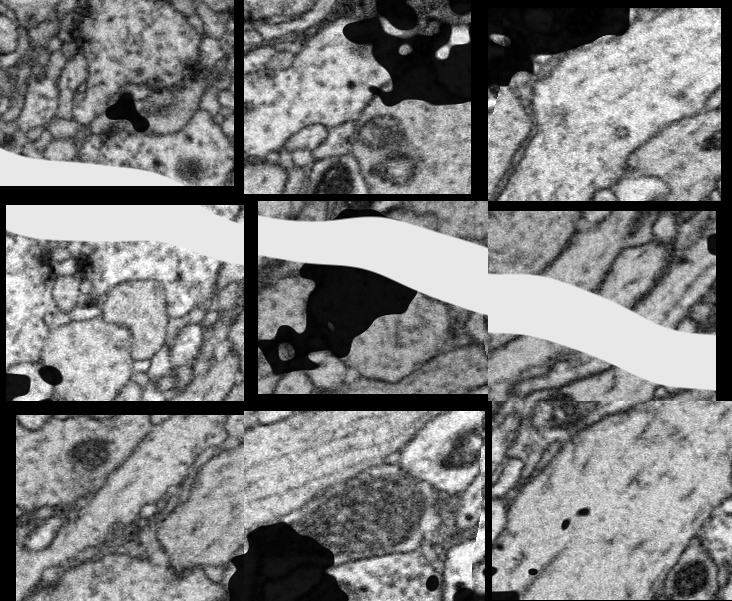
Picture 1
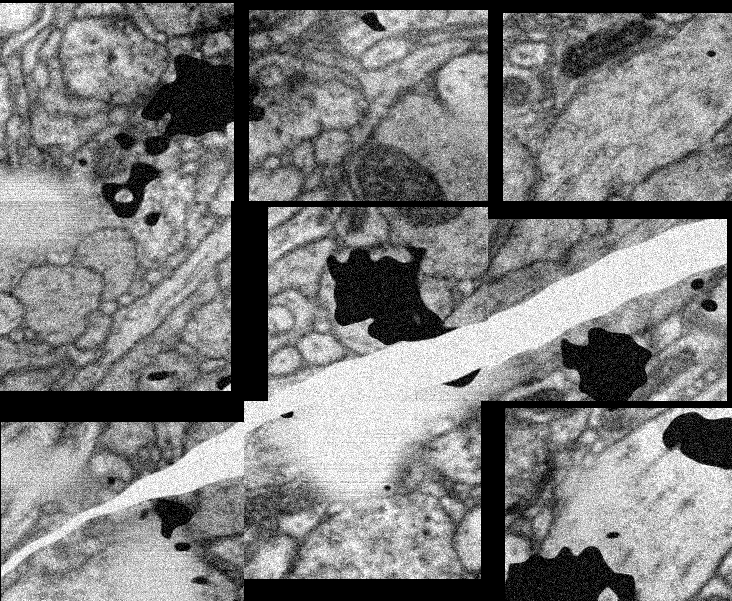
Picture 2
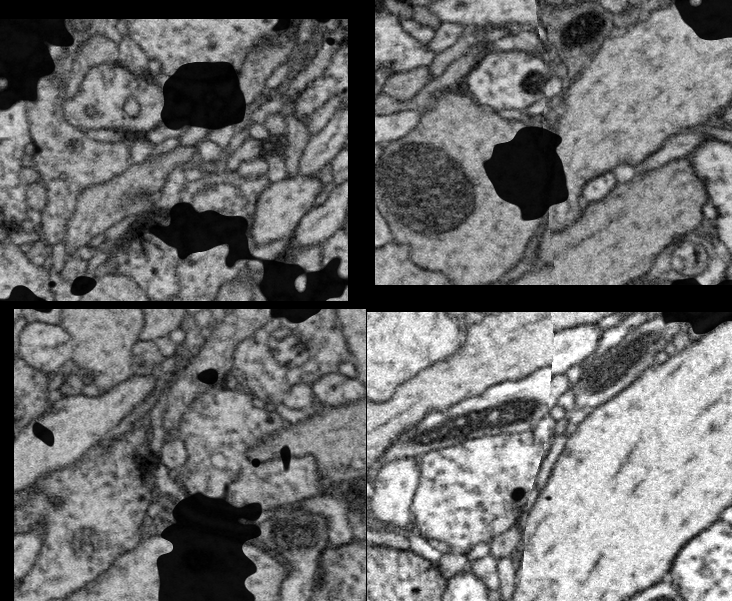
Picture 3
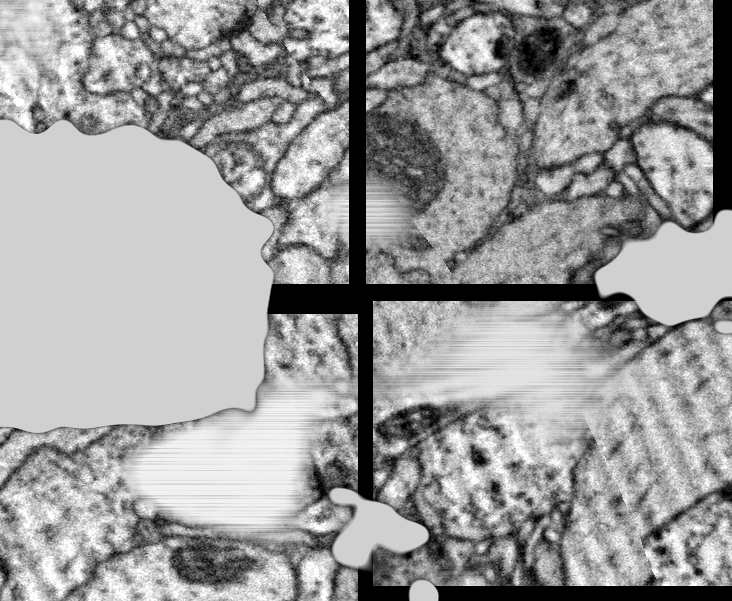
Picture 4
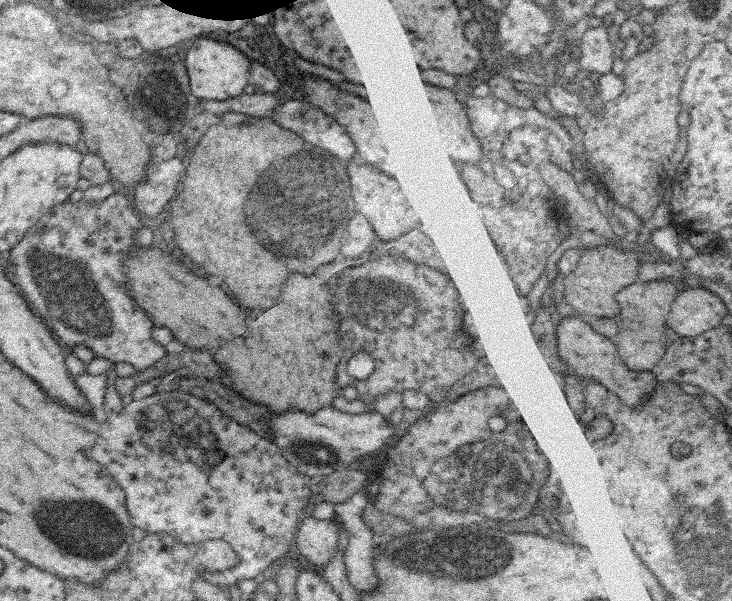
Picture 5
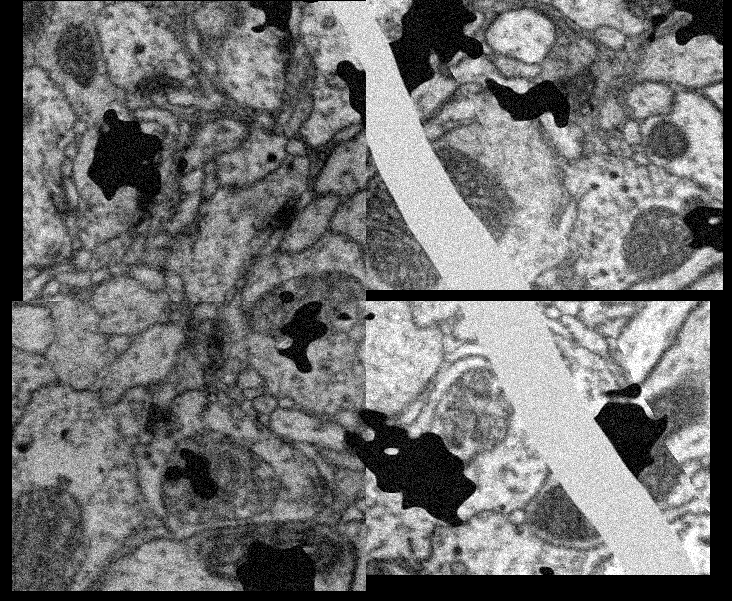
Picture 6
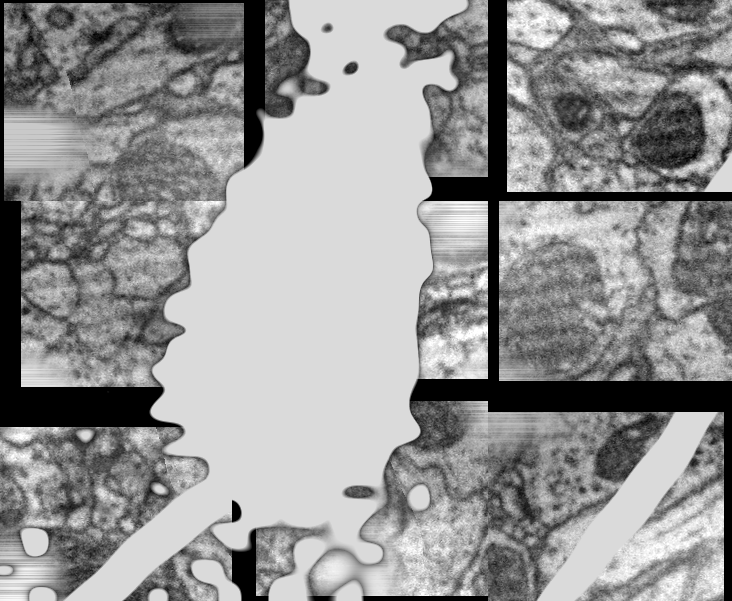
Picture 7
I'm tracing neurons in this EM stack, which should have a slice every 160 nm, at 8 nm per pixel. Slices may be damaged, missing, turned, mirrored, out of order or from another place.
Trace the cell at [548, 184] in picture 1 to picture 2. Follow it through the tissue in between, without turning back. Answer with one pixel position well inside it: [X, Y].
[643, 110]

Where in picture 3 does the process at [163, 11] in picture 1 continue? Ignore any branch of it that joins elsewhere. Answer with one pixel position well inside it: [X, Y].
[101, 104]

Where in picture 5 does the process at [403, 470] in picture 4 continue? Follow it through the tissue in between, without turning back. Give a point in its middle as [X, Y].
[316, 539]

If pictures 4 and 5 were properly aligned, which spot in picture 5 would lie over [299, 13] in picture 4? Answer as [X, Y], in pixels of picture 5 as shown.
[446, 22]

